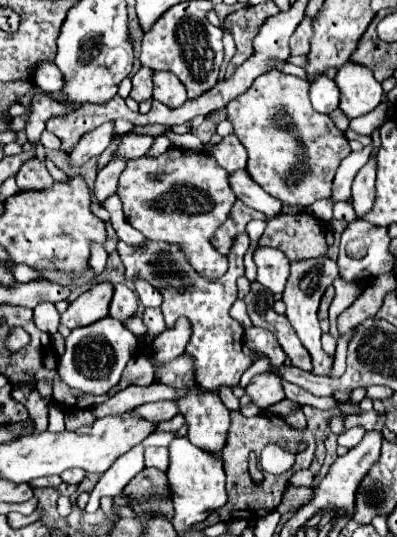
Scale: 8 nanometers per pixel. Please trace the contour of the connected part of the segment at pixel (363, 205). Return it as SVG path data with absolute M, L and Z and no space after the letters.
M376 158L370 160L360 168L352 184L352 208L356 216L364 216L374 204L374 182L376 182Z

